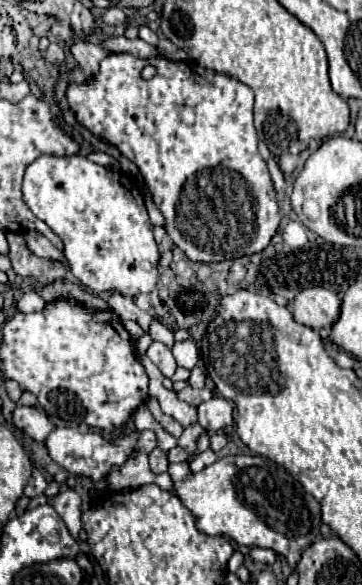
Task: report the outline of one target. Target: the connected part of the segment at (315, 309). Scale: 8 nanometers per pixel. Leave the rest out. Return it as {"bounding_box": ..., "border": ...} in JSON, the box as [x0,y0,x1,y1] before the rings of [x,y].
{"bounding_box":[292,289,340,329],"border":[[[304,289],[292,303],[292,315],[300,325],[310,329],[332,329],[340,317],[340,297],[328,289]]]}

